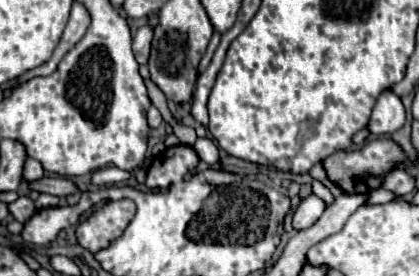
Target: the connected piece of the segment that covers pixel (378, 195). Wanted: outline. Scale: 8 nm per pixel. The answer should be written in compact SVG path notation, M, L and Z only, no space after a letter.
M379 187L377 191L373 191L371 195L369 195L369 205L377 205L377 203L389 203L389 201L393 201L395 199L395 195L391 193L391 191L385 191L383 187Z

